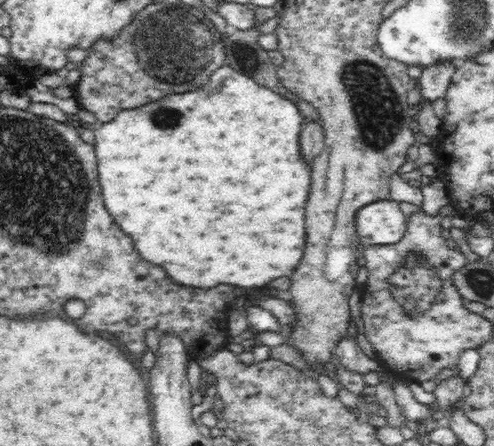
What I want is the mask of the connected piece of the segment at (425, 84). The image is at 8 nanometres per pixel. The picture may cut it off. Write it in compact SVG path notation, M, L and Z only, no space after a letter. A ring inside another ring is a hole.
M454 60L436 62L436 64L430 64L430 66L422 69L417 87L421 98L428 101L444 98L455 70L456 63Z

